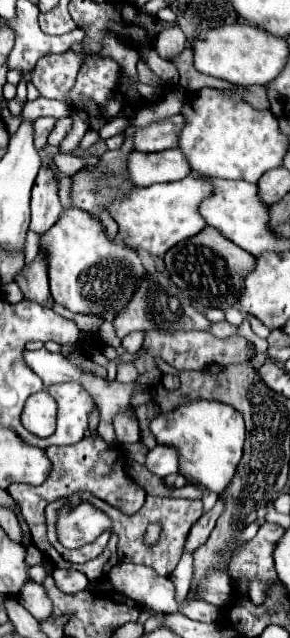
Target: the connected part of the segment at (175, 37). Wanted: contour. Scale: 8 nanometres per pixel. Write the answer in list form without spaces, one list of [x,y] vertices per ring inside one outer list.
[[[171,25],[171,27],[163,29],[161,33],[157,33],[153,47],[163,59],[173,59],[177,53],[183,51],[185,43],[187,43],[187,39],[185,39],[185,33],[179,29],[179,25]]]

